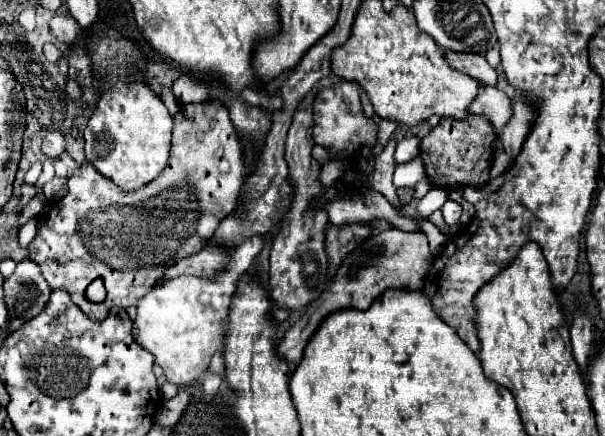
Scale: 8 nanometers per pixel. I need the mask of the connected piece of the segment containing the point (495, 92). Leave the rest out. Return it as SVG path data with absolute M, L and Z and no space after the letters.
M481 87L479 95L471 103L469 111L473 115L487 117L491 121L491 125L495 127L495 133L501 135L501 131L505 129L505 125L509 123L509 119L513 115L513 103L497 87Z

